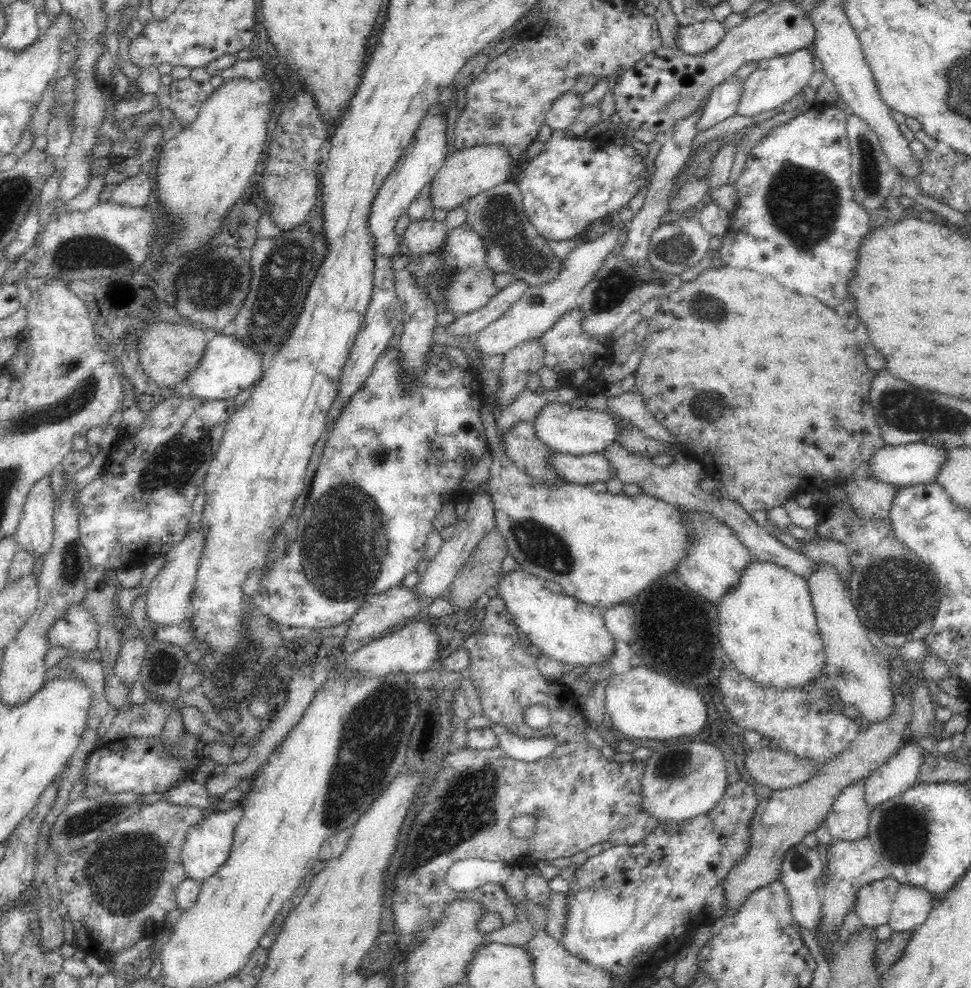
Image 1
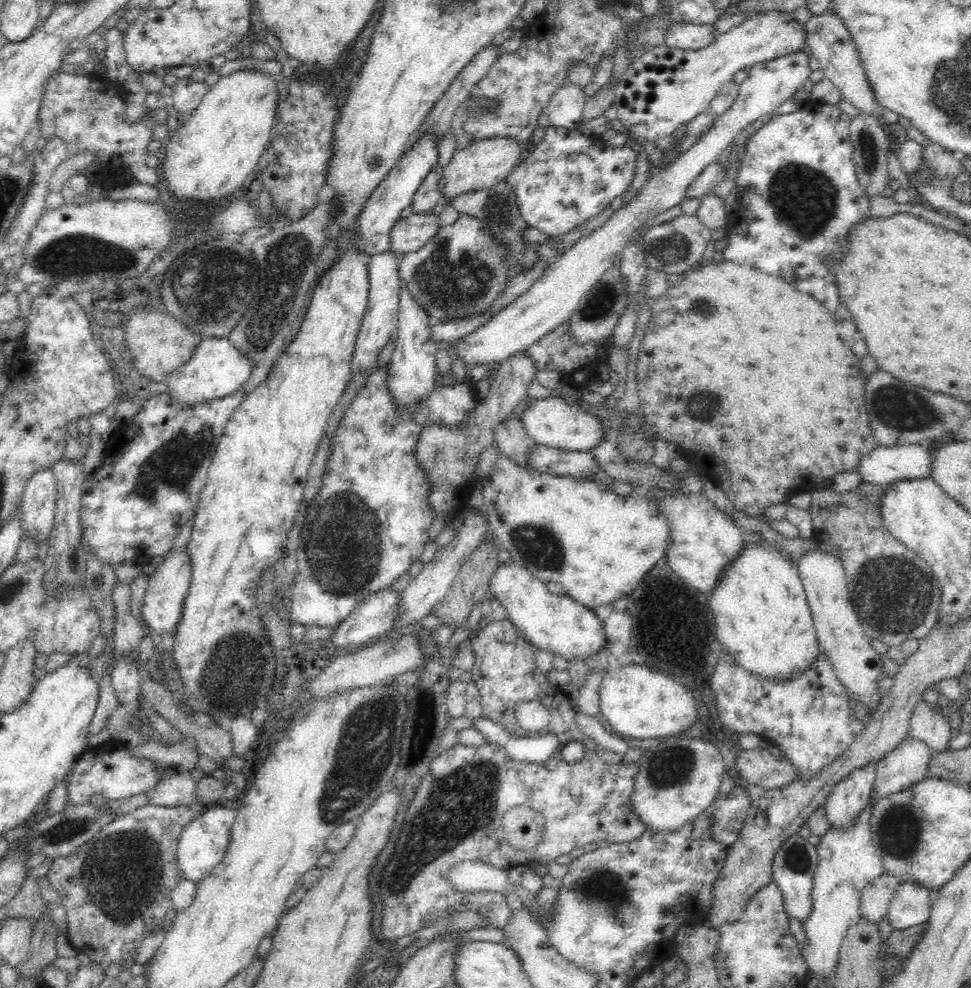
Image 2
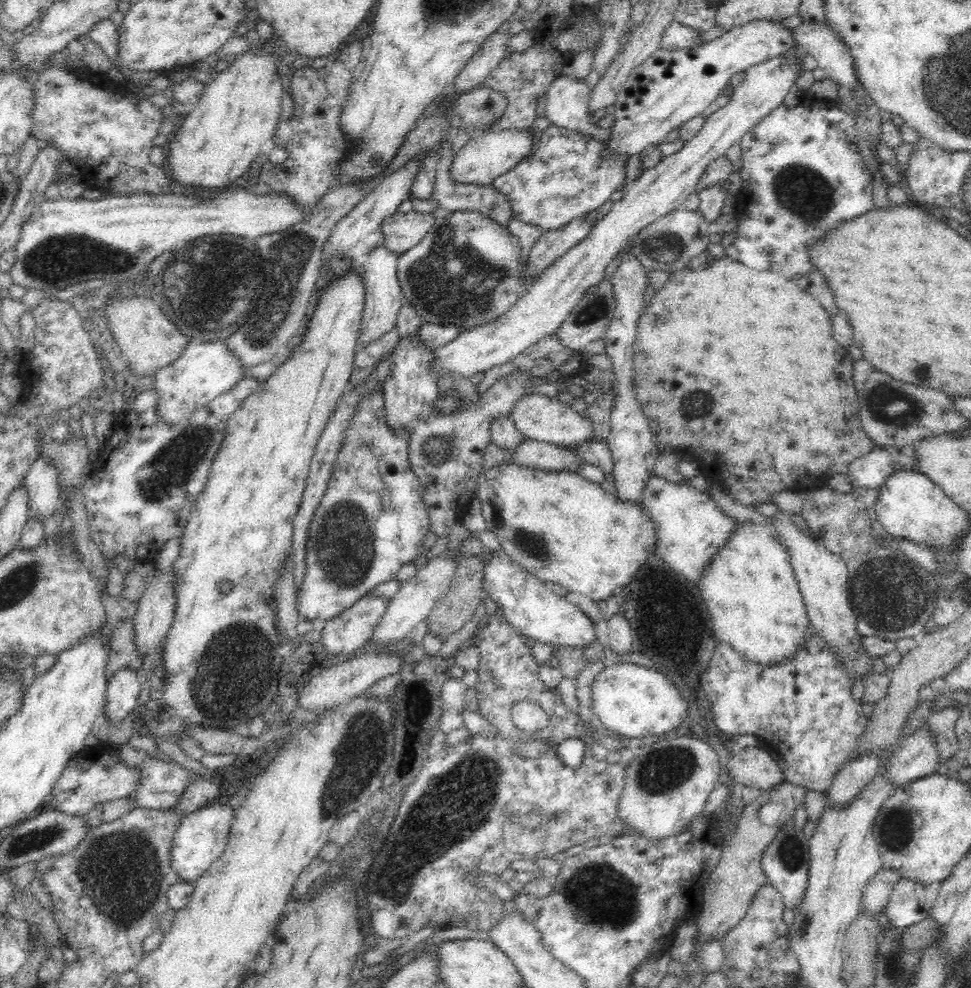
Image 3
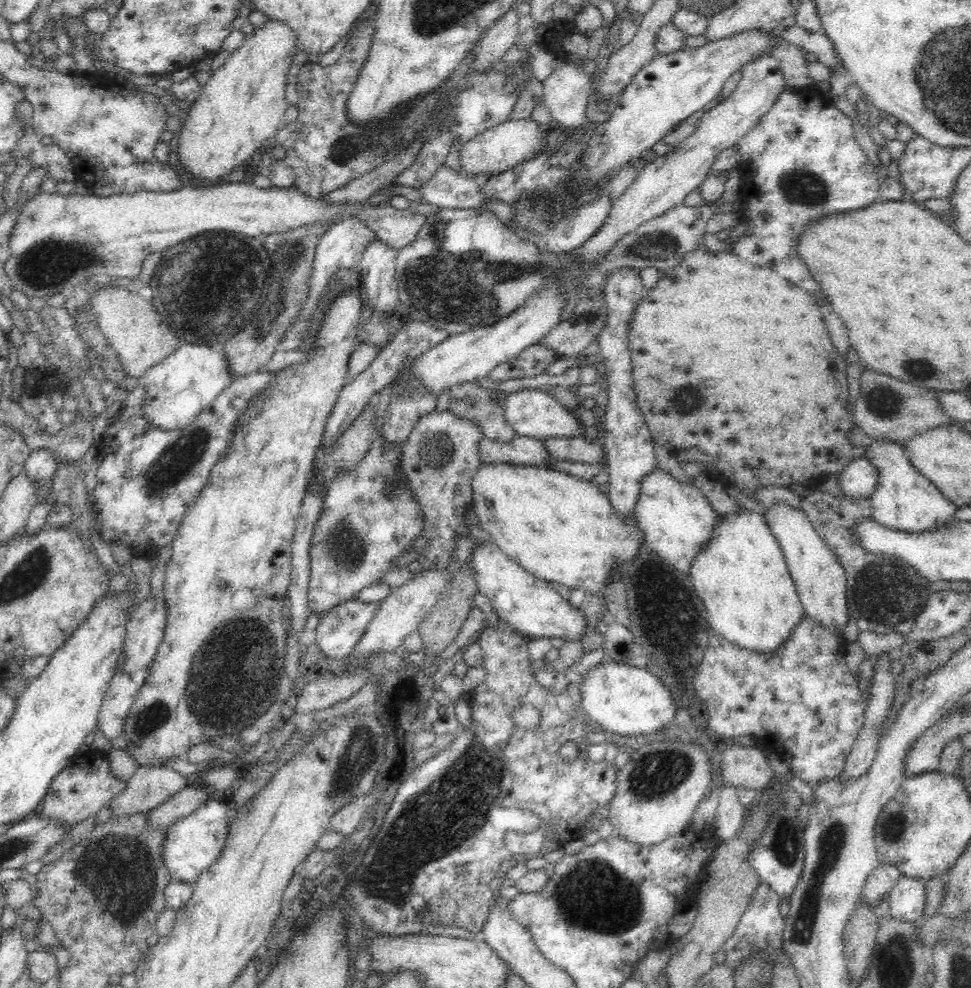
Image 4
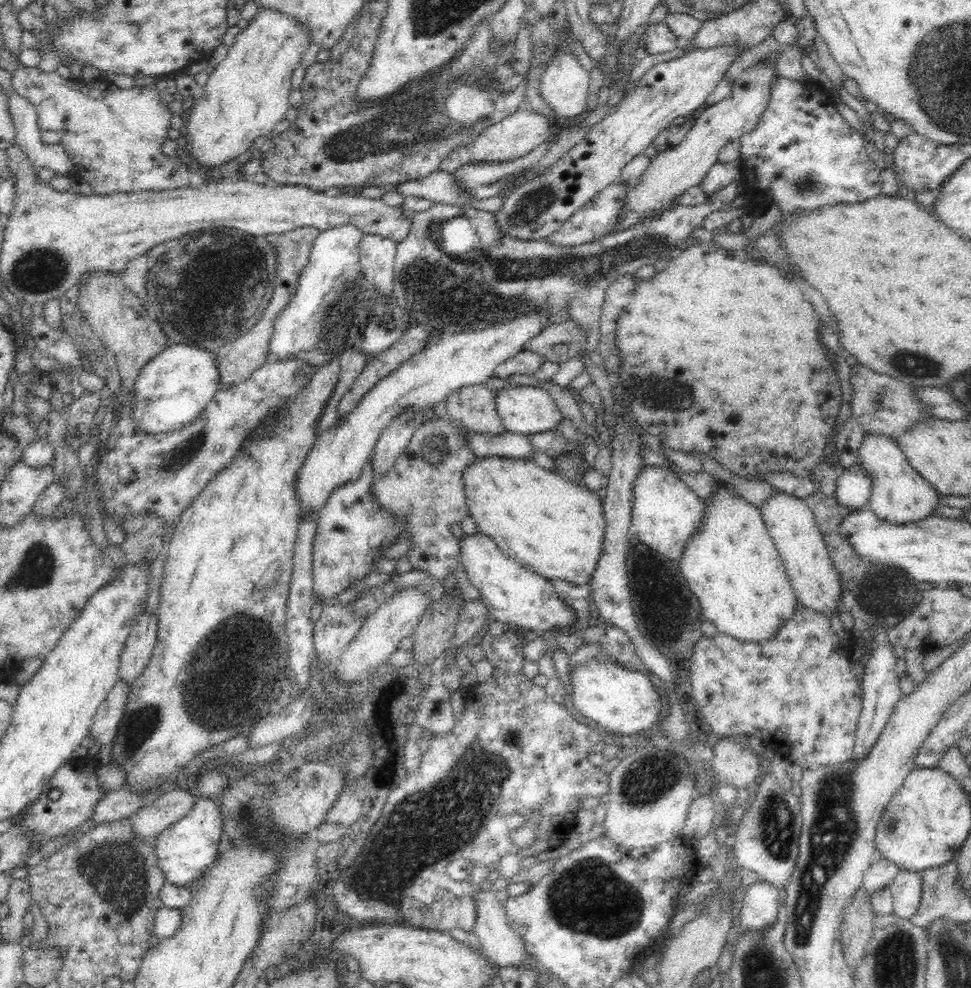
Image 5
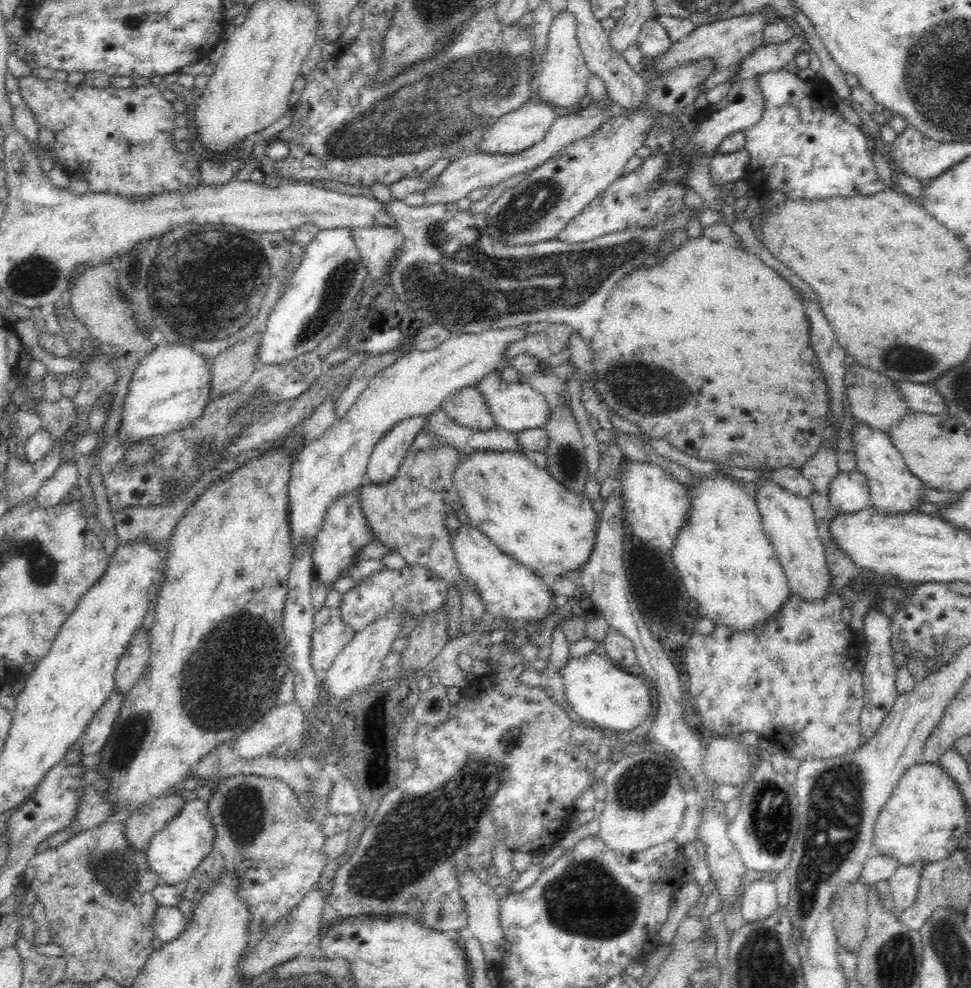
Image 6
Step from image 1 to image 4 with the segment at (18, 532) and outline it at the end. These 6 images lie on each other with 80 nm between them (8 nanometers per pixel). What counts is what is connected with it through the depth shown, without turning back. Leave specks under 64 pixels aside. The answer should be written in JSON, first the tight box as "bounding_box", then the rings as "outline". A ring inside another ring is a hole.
{"bounding_box":[24,448,57,498],"outline":[[[45,448],[32,450],[32,452],[30,452],[30,456],[26,458],[24,464],[25,472],[29,474],[29,477],[33,478],[33,480],[37,480],[37,482],[41,484],[41,487],[39,488],[39,498],[46,498],[50,492],[53,492],[50,484],[52,484],[52,478],[54,478],[54,470],[56,470],[57,466],[57,460],[55,459],[53,452],[50,452]]]}

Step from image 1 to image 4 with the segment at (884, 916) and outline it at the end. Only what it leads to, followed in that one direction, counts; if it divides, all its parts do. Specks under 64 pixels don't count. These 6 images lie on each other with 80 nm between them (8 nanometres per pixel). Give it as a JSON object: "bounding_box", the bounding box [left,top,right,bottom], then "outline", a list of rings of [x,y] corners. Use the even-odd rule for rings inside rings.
{"bounding_box":[862,862,900,908],"outline":[[[879,862],[865,879],[862,898],[874,908],[882,898],[889,896],[890,889],[900,876],[897,866]]]}

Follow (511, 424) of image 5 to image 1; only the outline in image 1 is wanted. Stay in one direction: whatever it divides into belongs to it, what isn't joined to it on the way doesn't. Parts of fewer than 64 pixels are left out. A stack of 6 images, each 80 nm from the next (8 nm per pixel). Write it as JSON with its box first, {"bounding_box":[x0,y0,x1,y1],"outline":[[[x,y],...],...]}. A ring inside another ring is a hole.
{"bounding_box":[533,403,618,454],"outline":[[[547,403],[533,418],[534,431],[537,438],[551,450],[568,454],[600,453],[606,446],[616,442],[618,424],[605,411],[590,409],[581,403]]]}

